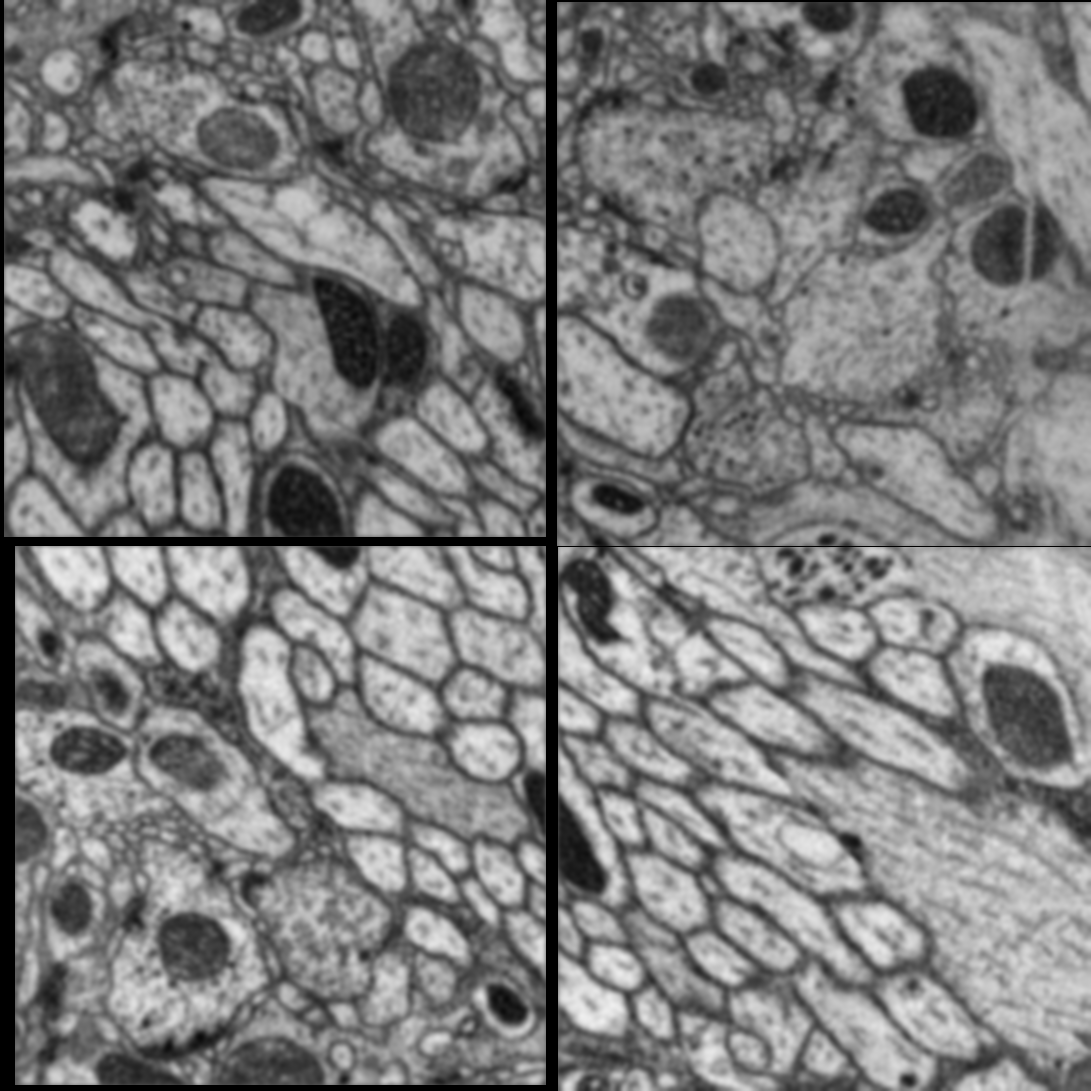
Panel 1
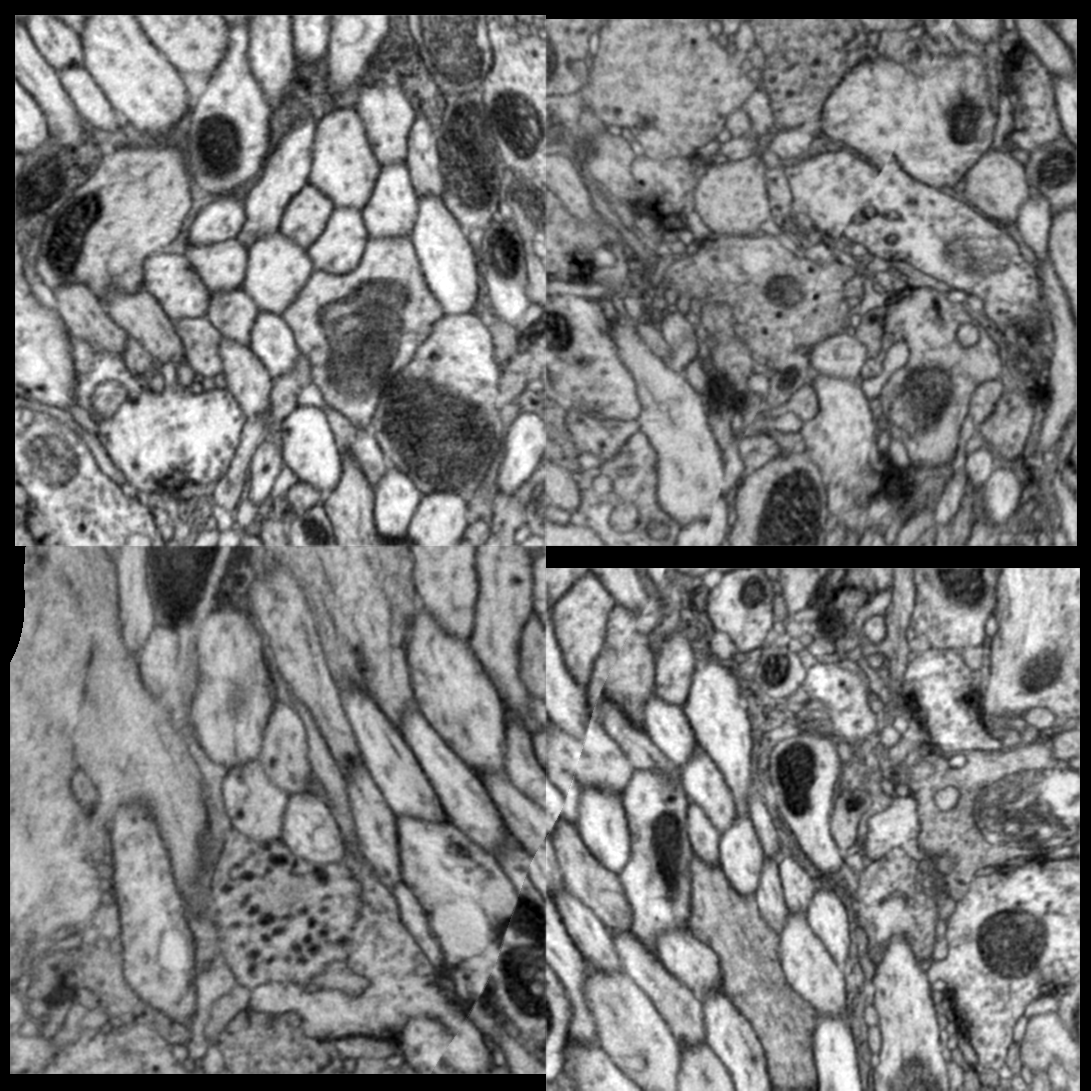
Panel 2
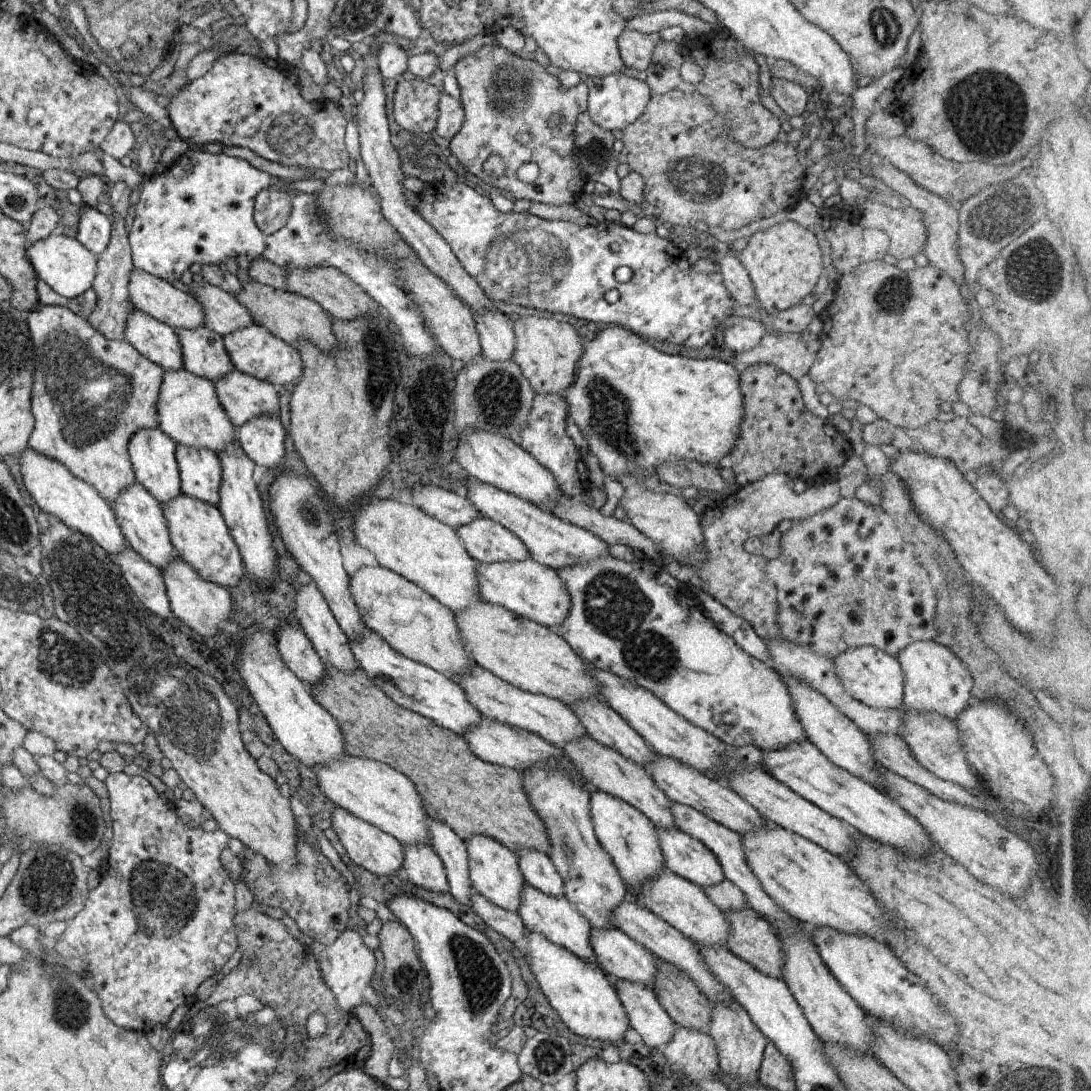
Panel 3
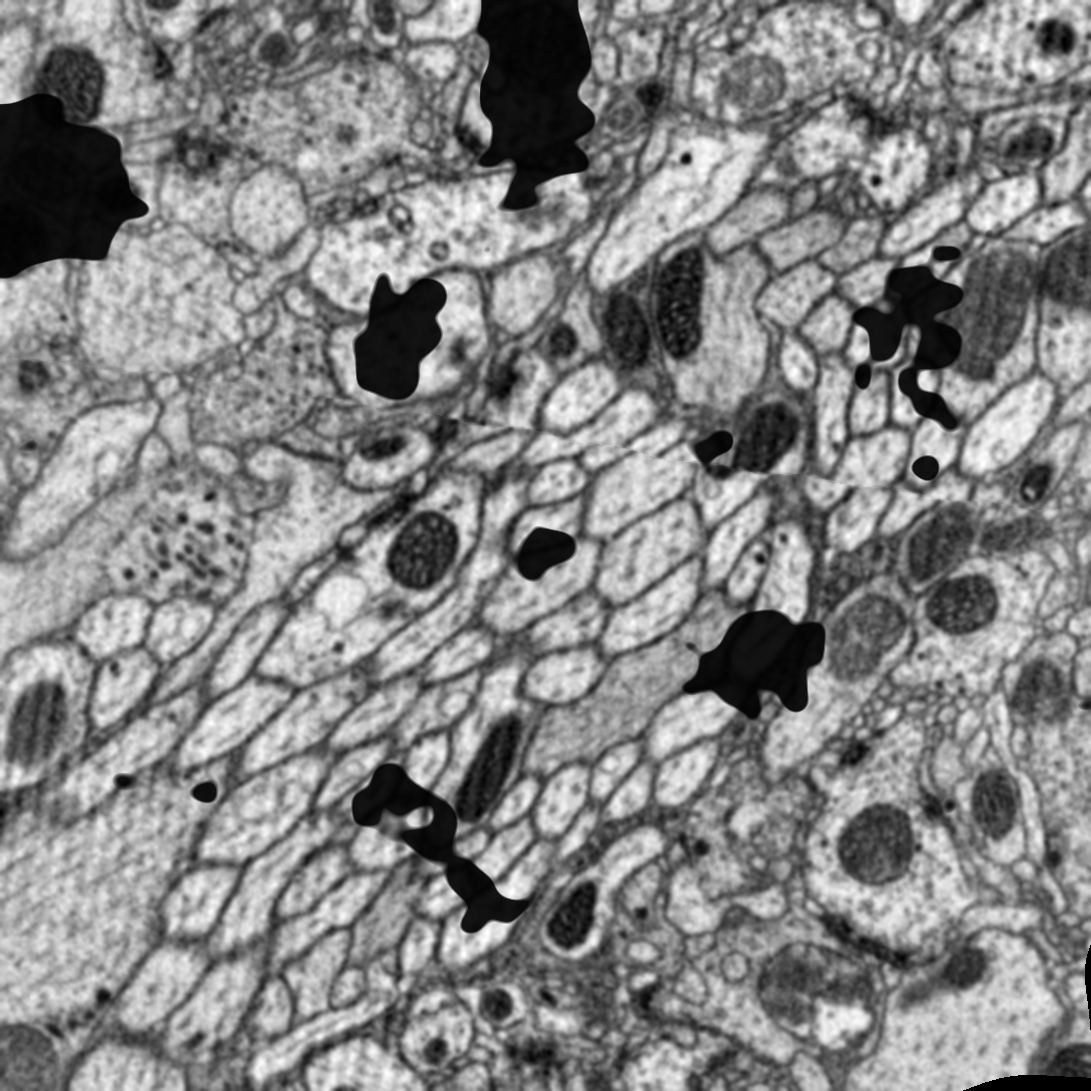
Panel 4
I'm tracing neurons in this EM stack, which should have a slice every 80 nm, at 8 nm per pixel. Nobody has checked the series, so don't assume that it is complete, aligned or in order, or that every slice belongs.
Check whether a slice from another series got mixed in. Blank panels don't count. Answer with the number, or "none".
none

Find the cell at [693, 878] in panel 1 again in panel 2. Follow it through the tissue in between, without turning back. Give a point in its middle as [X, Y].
[598, 763]

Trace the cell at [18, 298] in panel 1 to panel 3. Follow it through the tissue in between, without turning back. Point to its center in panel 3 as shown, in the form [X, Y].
[63, 261]

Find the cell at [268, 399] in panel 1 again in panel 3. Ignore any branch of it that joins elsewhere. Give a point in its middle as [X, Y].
[263, 438]

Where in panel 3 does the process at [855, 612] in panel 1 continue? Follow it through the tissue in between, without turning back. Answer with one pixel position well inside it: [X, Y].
[869, 675]

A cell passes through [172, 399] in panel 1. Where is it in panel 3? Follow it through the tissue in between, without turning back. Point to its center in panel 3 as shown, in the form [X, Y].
[190, 411]

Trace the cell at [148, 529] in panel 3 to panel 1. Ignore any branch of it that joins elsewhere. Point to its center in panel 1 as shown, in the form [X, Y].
[139, 556]

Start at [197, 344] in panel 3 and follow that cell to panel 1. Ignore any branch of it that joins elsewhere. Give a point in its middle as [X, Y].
[179, 352]

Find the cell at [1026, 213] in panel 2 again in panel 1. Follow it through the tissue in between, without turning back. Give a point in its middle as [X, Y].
[414, 248]

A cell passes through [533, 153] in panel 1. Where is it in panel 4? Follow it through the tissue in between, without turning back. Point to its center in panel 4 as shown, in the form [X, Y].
[453, 93]

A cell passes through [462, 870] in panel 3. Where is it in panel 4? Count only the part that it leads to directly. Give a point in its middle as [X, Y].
[616, 763]

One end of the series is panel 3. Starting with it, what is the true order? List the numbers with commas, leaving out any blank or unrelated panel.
3, 2, 4, 1

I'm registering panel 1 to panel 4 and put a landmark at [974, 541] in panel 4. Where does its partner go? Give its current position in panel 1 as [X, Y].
[72, 693]

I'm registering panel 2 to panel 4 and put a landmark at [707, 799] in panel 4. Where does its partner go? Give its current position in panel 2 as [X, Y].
[858, 919]

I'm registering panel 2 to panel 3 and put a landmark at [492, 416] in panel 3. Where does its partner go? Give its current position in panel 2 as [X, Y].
[1070, 153]

